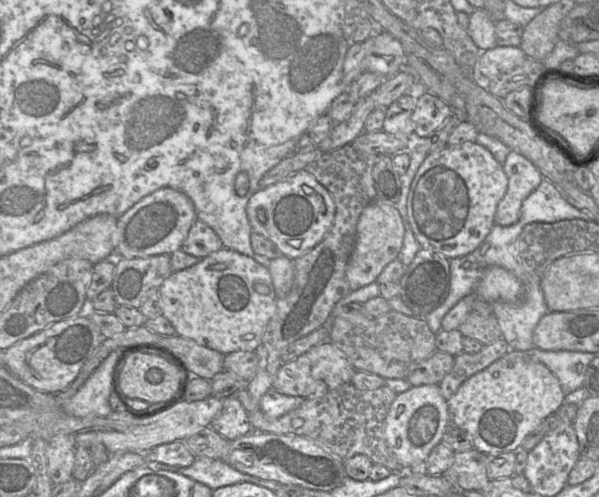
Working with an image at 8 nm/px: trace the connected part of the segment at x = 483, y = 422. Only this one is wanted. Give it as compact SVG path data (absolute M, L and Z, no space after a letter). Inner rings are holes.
M509 350L504 356L487 368L472 375L462 383L448 401L451 424L464 430L470 437L474 449L487 455L516 451L523 440L533 432L544 419L556 412L565 400L557 377L540 361L528 356L526 351Z

